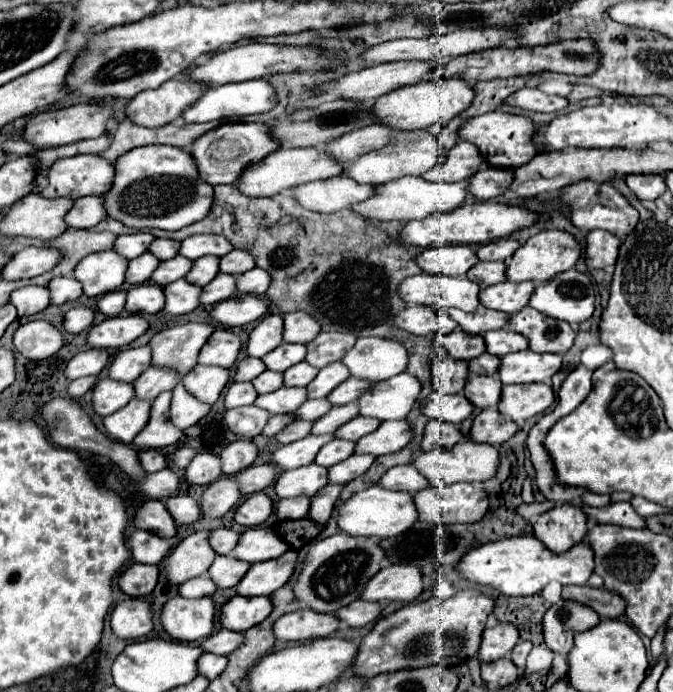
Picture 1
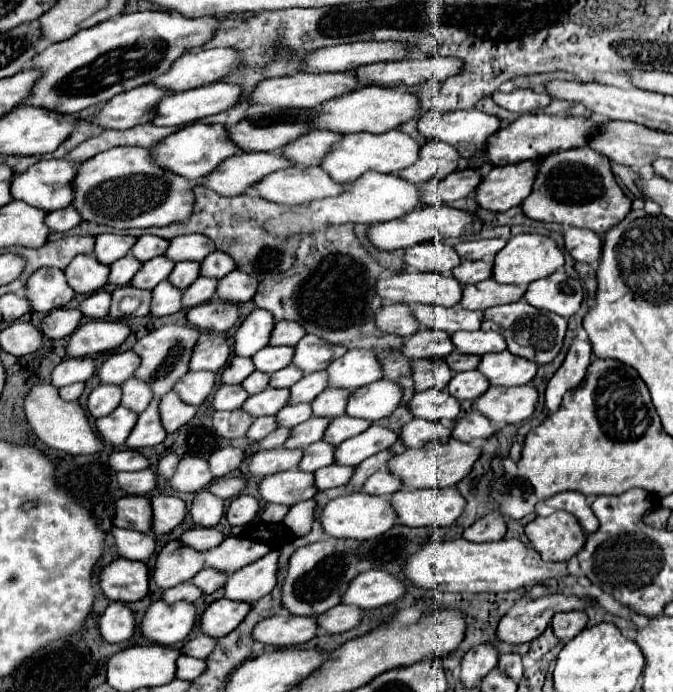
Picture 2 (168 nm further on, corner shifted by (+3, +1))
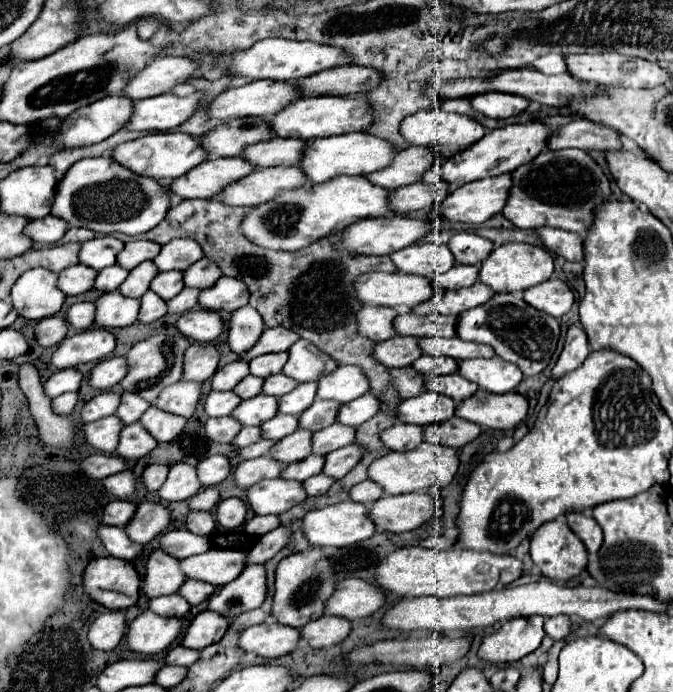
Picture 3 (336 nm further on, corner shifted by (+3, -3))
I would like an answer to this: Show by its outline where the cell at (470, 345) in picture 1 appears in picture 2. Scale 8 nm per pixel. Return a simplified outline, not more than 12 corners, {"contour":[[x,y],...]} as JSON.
{"contour":[[418,330],[400,352],[418,358],[444,358],[454,350],[450,336]]}

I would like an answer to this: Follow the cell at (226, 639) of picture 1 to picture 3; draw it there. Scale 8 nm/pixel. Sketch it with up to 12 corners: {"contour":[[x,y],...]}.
{"contour":[[176,646],[168,652],[166,664],[190,666],[198,650]]}

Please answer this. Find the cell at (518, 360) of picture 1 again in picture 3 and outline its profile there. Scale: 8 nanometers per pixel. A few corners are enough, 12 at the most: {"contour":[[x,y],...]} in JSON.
{"contour":[[498,356],[462,360],[458,372],[494,394],[524,380]]}

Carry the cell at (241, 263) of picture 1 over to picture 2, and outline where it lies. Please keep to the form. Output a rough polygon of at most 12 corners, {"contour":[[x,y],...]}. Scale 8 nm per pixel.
{"contour":[[212,252],[200,262],[200,276],[222,278],[234,270],[234,260]]}

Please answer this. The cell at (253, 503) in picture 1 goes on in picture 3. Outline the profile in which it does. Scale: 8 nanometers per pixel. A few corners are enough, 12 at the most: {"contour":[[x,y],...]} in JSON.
{"contour":[[240,498],[218,504],[218,522],[232,530],[244,524],[246,504]]}

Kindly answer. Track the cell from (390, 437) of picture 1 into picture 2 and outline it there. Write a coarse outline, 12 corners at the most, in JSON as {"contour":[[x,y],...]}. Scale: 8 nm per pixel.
{"contour":[[370,426],[336,446],[334,464],[358,466],[390,448],[396,434]]}

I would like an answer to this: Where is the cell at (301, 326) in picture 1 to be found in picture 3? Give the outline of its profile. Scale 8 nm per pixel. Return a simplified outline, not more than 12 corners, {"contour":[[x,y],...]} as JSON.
{"contour":[[284,326],[266,328],[244,356],[252,360],[288,350],[300,336]]}

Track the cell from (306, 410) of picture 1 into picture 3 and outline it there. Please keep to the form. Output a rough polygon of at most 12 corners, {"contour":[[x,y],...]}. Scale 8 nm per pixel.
{"contour":[[276,414],[262,438],[280,440],[298,430],[298,416]]}

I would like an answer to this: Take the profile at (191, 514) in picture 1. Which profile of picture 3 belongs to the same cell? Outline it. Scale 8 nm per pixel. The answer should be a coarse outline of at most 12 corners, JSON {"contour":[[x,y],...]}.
{"contour":[[142,502],[126,534],[148,544],[170,524],[170,510]]}

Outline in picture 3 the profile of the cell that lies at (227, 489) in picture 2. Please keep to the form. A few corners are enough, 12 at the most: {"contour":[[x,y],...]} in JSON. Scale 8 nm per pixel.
{"contour":[[204,488],[190,498],[190,510],[212,510],[218,488]]}

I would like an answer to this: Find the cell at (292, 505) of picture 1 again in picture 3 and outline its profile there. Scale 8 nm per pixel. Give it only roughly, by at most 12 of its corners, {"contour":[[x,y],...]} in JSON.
{"contour":[[276,514],[254,516],[244,528],[260,536],[280,526]]}

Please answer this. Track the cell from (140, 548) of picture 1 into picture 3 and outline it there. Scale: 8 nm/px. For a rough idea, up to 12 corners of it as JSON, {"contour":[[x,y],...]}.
{"contour":[[100,526],[108,554],[132,562],[142,544],[128,538],[124,528]]}

